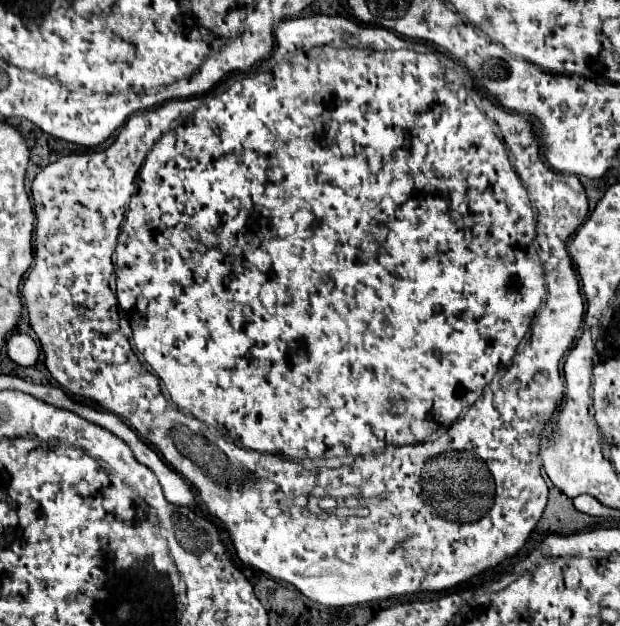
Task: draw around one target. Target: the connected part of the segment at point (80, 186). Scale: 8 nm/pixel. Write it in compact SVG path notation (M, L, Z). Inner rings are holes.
M308 16L308 18L296 18L296 20L284 20L284 22L280 22L280 24L278 24L278 26L276 26L276 28L274 28L274 34L276 34L276 45L277 45L277 42L278 42L278 47L277 47L277 48L275 48L275 51L274 51L274 53L273 53L273 55L272 55L272 56L271 56L271 57L270 57L270 58L269 58L269 59L268 59L268 60L266 60L266 61L264 61L264 62L263 62L263 63L262 63L262 64L261 64L261 66L260 66L260 67L259 67L259 68L258 68L258 72L254 72L254 74L252 74L252 76L246 76L246 78L242 78L242 80L238 80L238 82L234 82L234 84L232 84L232 86L228 86L228 88L226 88L226 90L224 90L224 92L220 92L220 94L208 94L208 96L206 96L206 98L204 98L204 96L202 96L202 99L201 99L201 98L200 98L200 97L192 97L192 99L174 99L174 100L169 100L169 101L166 101L166 102L165 102L165 103L163 103L163 104L161 104L161 105L158 105L158 106L156 106L156 107L154 107L154 108L152 108L152 109L150 109L150 110L145 110L145 111L140 111L140 112L137 112L137 113L135 113L135 114L133 114L133 115L132 115L132 116L130 116L130 118L128 118L128 122L126 122L126 126L124 126L124 128L122 128L122 130L120 130L120 134L118 134L118 136L116 136L116 140L114 140L114 144L112 144L112 146L110 146L110 148L108 148L108 150L98 150L98 152L88 152L88 154L70 154L70 156L64 156L64 158L60 158L60 160L56 160L56 162L52 162L52 164L48 164L48 166L46 166L46 168L44 168L44 170L42 170L42 172L38 172L38 176L36 176L36 178L34 178L34 182L32 182L32 198L34 198L34 212L36 212L36 234L34 234L34 250L36 250L36 252L34 252L34 266L32 266L32 268L30 268L30 270L28 270L28 278L26 278L26 280L24 280L24 283L23 283L23 288L22 288L22 300L23 300L23 304L24 304L24 306L25 306L25 307L26 307L26 308L27 308L27 312L28 312L28 316L30 316L30 326L32 326L32 330L34 330L34 332L36 332L36 336L38 336L38 340L40 340L40 344L42 344L42 348L44 348L44 354L46 354L46 368L48 368L48 370L50 370L50 374L52 374L52 378L54 378L54 380L58 380L58 384L60 384L60 386L62 386L62 388L64 388L64 390L66 390L66 392L70 392L70 394L74 394L74 396L80 396L80 398L84 398L84 400L88 400L88 402L92 402L92 404L98 404L98 406L100 406L100 408L102 408L102 410L108 410L108 412L112 412L112 414L116 414L116 416L120 416L120 418L122 418L122 420L124 420L124 422L126 422L126 424L128 424L128 426L130 426L130 428L134 428L134 430L136 430L136 432L138 432L138 434L140 434L140 436L142 436L142 438L146 438L146 442L148 442L148 444L150 444L150 446L152 446L152 448L154 448L154 450L156 450L156 452L158 452L158 454L160 454L160 456L162 456L162 458L164 458L164 462L166 462L166 464L168 464L168 466L170 466L170 468L174 468L174 470L176 470L176 472L178 472L178 474L180 474L180 476L182 476L182 478L184 478L184 480L188 480L188 482L190 482L190 484L192 484L192 486L194 486L194 488L196 488L196 490L198 490L198 492L200 492L200 498L202 498L202 500L204 500L204 504L206 504L206 506L208 506L208 510L210 510L210 514L214 514L214 516L216 516L216 518L218 518L218 520L222 520L222 522L224 522L224 524L226 524L226 526L228 526L228 530L230 530L230 536L232 536L232 542L234 542L234 548L236 548L236 552L238 552L238 558L240 558L240 560L242 560L242 562L244 562L244 564L250 564L250 566L254 566L254 568L258 568L258 570L262 570L262 572L264 572L264 574L268 574L268 576L272 576L272 578L276 578L276 580L284 580L284 582L288 582L288 584L292 584L292 586L296 586L296 590L300 590L300 592L302 592L302 594L304 594L304 596L306 596L306 598L310 598L310 600L312 600L312 602L318 602L318 604L324 604L324 606L348 606L348 604L364 604L364 602L372 602L372 600L384 600L384 598L392 598L392 596L402 596L402 594L416 594L416 592L440 592L440 590L448 590L448 588L452 588L452 586L456 586L456 584L458 584L458 582L464 582L464 580L470 580L470 578L472 578L472 576L478 576L478 574L482 574L482 572L486 572L486 570L490 570L490 568L494 568L494 566L498 566L498 564L500 564L500 562L504 562L504 560L506 560L506 558L510 558L510 556L514 556L514 554L516 554L516 552L518 552L518 550L520 550L520 548L522 548L522 546L524 546L524 542L526 542L526 540L528 540L528 536L530 536L530 532L532 532L532 530L534 530L534 526L536 526L536 524L538 524L538 520L540 520L540 516L542 516L542 512L544 512L544 506L546 506L546 496L548 496L548 486L546 486L546 482L544 482L544 478L542 478L542 472L540 472L540 458L538 458L538 450L540 450L540 432L542 432L542 430L544 430L544 426L546 426L546 424L548 424L548 422L550 422L550 418L552 418L552 414L554 414L554 410L556 410L556 408L558 408L558 406L560 406L560 402L562 402L562 398L564 398L564 384L562 384L562 380L560 380L560 372L558 372L558 364L560 364L560 358L562 358L562 356L564 356L564 352L566 352L566 350L568 350L568 348L570 348L570 344L572 344L572 342L574 342L574 338L576 338L576 332L578 332L578 328L580 328L580 322L582 322L582 316L584 316L584 300L582 300L582 294L580 294L580 284L578 284L578 280L576 280L576 270L574 270L574 268L572 268L572 258L570 258L570 254L568 254L568 246L566 246L566 244L568 244L568 238L570 238L570 236L572 236L572 234L574 234L574 230L576 230L576 228L578 228L578 226L580 226L580 224L582 224L582 222L584 222L584 220L586 220L586 216L588 216L588 198L586 198L586 192L584 192L584 186L582 186L582 184L580 184L580 180L578 180L578 178L576 178L576 176L572 176L572 174L560 174L560 172L556 172L556 170L552 170L552 168L550 168L550 166L548 166L548 162L544 162L544 158L542 158L542 156L540 156L540 142L538 142L538 138L536 138L536 132L534 132L534 126L532 126L532 122L530 122L530 120L528 120L528 116L524 116L524 114L516 114L516 112L508 112L508 110L504 110L504 108L500 108L500 106L499 106L499 105L498 105L498 104L495 104L495 103L491 103L491 104L488 104L488 106L486 106L486 111L482 111L482 110L480 110L480 106L478 106L478 92L476 92L476 84L474 84L474 80L472 80L472 76L470 76L470 74L468 74L468 72L466 72L466 70L464 70L464 68L462 68L462 66L460 66L460 64L456 64L456 62L454 62L454 60L450 60L450 58L446 58L446 64L444 64L444 62L442 62L442 60L440 60L440 58L442 58L442 54L440 54L440 52L424 52L424 54L420 54L420 52L414 52L414 50L416 50L416 46L418 46L418 42L414 42L414 40L406 40L406 38L400 38L400 36L396 36L396 34L390 34L390 32L388 32L388 30L384 30L384 28L378 28L378 26L372 26L372 25L369 25L369 27L368 27L368 26L367 26L367 25L363 25L363 24L360 24L360 23L359 23L359 22L358 22L358 24L356 24L356 22L354 22L354 20L350 20L350 18L342 18L342 16L334 16L334 18L332 18L332 16ZM138 170L140 170L140 184L138 184L138 190L137 190L137 184L134 184L134 176L136 176L136 174L138 174ZM112 272L114 272L114 274L115 274L115 275L116 275L116 294L114 294L114 292L112 292L112 290L110 290L110 284L108 284L108 282L110 282L110 276L112 276ZM500 368L506 368L506 370L504 370L504 374L502 374L502 376L500 376L500 378L498 378L498 380L496 380L496 382L494 382L494 384L490 384L490 380L492 380L492 378L494 378L494 374L496 374L496 372L498 372L498 370L500 370ZM444 422L452 422L452 424L450 424L450 426L448 426L448 428L442 428L442 430L440 430L440 432L436 432L436 430L438 430L438 428L440 428L440 426L444 426ZM348 484L352 484L352 490L350 490L350 496L348 496L348 488L340 488L340 486L348 486ZM310 498L318 498L318 499L319 499L319 500L320 500L320 499L321 499L321 500L320 500L320 502L318 502L318 504L320 504L320 506L322 506L322 508L324 508L324 506L328 506L328 512L322 512L322 510L318 510L318 512L310 512L310 510L308 510L308 508L306 508L306 504L308 504L308 500L309 500L309 499L310 499ZM358 506L362 506L362 508L368 508L368 512L354 512L354 508L358 508Z

